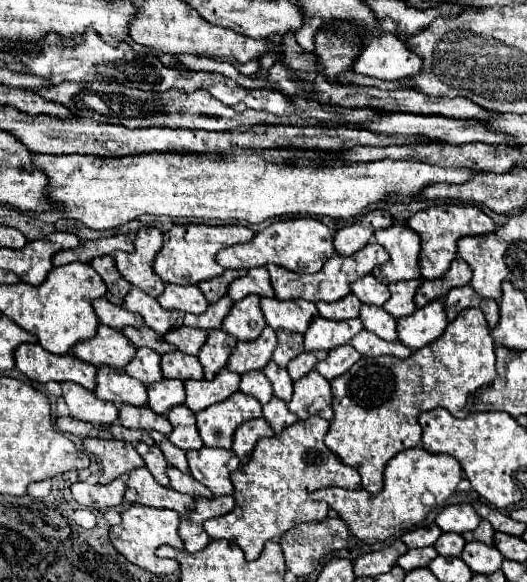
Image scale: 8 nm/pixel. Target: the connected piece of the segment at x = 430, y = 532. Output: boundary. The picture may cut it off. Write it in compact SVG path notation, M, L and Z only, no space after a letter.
M432 523L432 525L426 525L426 527L418 527L414 531L408 531L402 535L402 541L412 549L412 547L428 547L428 545L434 545L434 541L442 535L442 529Z

